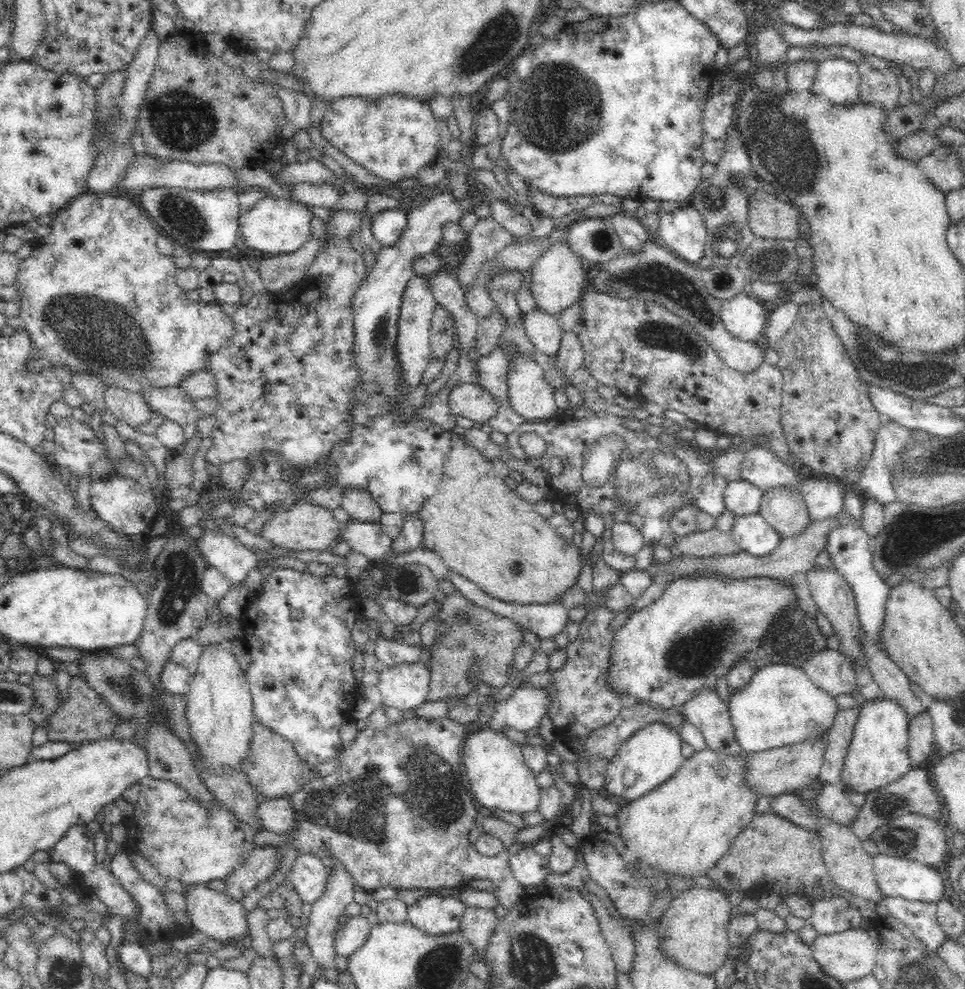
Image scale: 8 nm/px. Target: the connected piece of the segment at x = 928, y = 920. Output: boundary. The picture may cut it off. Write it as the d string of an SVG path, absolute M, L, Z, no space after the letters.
M883 897L881 901L890 916L902 921L926 951L938 953L944 947L947 936L937 919L937 902L913 901L902 897Z

